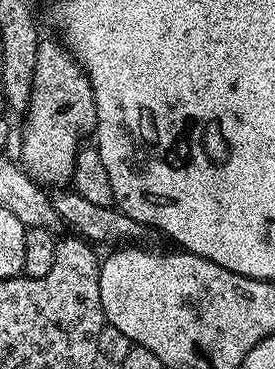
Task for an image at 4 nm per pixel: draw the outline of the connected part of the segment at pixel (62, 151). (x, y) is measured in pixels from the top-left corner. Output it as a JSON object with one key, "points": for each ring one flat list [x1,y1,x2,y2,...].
{"points":[[40,38,37,45,37,69,33,73,33,93,31,104,27,106,23,127,23,144,19,151,23,154,21,166,28,175,44,188,63,189,70,184,75,169,75,158,81,146,83,134,94,132,99,123,97,105,93,97,93,85,83,71,83,67,75,60,75,56,63,46,58,38]]}

